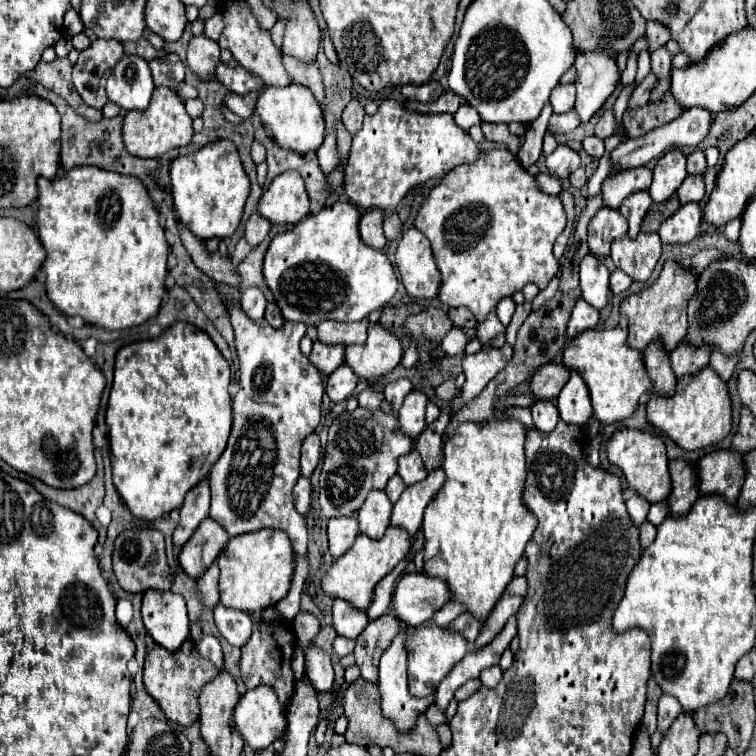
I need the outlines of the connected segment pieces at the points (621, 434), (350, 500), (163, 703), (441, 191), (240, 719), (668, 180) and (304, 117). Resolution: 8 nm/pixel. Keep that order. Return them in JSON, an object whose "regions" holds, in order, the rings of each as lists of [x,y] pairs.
{"regions":[[[[623,427],[611,435],[611,439],[605,445],[605,453],[607,453],[609,463],[619,467],[621,473],[625,475],[627,487],[633,489],[637,495],[645,497],[649,503],[659,503],[667,499],[667,495],[671,493],[671,479],[667,471],[669,459],[667,459],[665,443],[659,435]]],[[[381,409],[367,419],[337,417],[329,427],[325,459],[319,481],[321,517],[351,517],[355,515],[371,489],[385,489],[387,481],[397,473],[397,459],[413,449],[413,441],[399,433],[397,415],[385,415]]],[[[191,639],[183,641],[183,645],[173,653],[159,645],[153,645],[153,649],[145,657],[145,667],[143,667],[143,683],[147,693],[159,703],[163,715],[169,721],[175,721],[183,727],[189,727],[193,721],[197,721],[199,693],[209,681],[213,681],[219,675],[219,669],[211,661],[193,653],[195,653],[195,645]]],[[[489,149],[475,165],[459,165],[455,169],[451,169],[451,173],[447,173],[447,177],[443,177],[429,193],[427,201],[421,205],[419,213],[417,213],[417,219],[415,219],[415,227],[429,239],[431,243],[431,251],[433,251],[433,257],[435,257],[435,263],[437,263],[437,269],[441,273],[441,287],[439,287],[439,299],[441,303],[449,305],[449,307],[467,307],[475,319],[481,323],[485,321],[493,311],[495,311],[495,305],[499,303],[501,297],[511,297],[515,291],[523,291],[523,287],[527,283],[535,283],[539,289],[545,289],[547,283],[557,275],[559,271],[559,263],[553,255],[553,245],[555,245],[555,239],[561,235],[561,231],[565,229],[565,211],[563,211],[563,205],[559,201],[559,197],[553,197],[553,195],[547,195],[543,191],[537,189],[535,185],[535,179],[533,175],[529,175],[517,161],[517,157],[511,153],[511,151],[505,151],[505,149]]],[[[265,685],[249,689],[233,709],[233,723],[241,739],[257,753],[269,747],[287,727],[287,717]]],[[[671,149],[657,159],[653,167],[653,183],[649,187],[651,199],[655,203],[661,203],[667,197],[671,197],[679,189],[679,185],[685,181],[687,177],[685,161],[687,159],[679,149]]],[[[291,83],[287,87],[265,85],[257,97],[255,113],[259,115],[265,129],[271,133],[273,141],[283,149],[291,149],[295,153],[307,153],[307,151],[317,151],[319,145],[323,143],[323,133],[325,133],[323,111],[315,101],[313,93],[303,85],[297,83]]]]}

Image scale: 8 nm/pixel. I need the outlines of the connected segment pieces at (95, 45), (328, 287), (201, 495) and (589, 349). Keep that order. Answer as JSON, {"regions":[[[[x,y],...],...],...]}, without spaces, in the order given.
{"regions":[[[[95,39],[79,53],[77,63],[73,65],[73,85],[87,105],[103,109],[107,103],[105,81],[121,55],[123,45],[119,41],[103,39]]],[[[335,201],[333,205],[323,207],[317,215],[303,217],[297,225],[293,225],[293,229],[273,237],[263,261],[263,279],[271,289],[285,321],[303,321],[307,325],[317,325],[325,319],[359,323],[369,313],[383,309],[395,295],[399,281],[391,261],[383,255],[383,251],[371,249],[359,239],[357,223],[359,209],[349,201]]],[[[207,479],[199,481],[199,485],[195,485],[185,495],[185,503],[181,507],[181,521],[173,533],[175,547],[183,547],[197,529],[197,525],[209,515],[209,499],[211,499],[211,489]]],[[[619,325],[615,329],[589,329],[573,337],[563,349],[563,361],[569,371],[575,371],[583,377],[591,391],[593,417],[603,425],[625,419],[637,407],[637,401],[643,393],[651,389],[651,381],[643,369],[641,353],[635,353],[627,347],[627,329]]]]}

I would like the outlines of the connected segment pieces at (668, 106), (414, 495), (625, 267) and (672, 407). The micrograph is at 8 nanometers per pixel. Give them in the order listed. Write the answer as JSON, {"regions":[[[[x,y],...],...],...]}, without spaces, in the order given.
{"regions":[[[[671,95],[663,97],[661,103],[657,105],[645,105],[643,109],[635,111],[625,111],[623,123],[625,123],[625,137],[627,139],[637,139],[643,137],[645,133],[657,129],[659,125],[665,125],[679,117],[683,111],[677,107],[675,99]]],[[[435,469],[423,481],[405,487],[403,495],[393,505],[391,525],[403,527],[411,537],[415,537],[421,529],[425,507],[431,501],[431,497],[435,497],[435,493],[439,491],[439,485],[443,485],[443,469]]],[[[639,233],[635,239],[613,241],[611,259],[617,269],[635,281],[647,281],[661,257],[661,239],[657,233]]],[[[705,367],[697,375],[679,379],[671,397],[665,399],[653,395],[647,403],[647,421],[687,451],[719,443],[731,429],[731,403],[727,385],[711,367]]]]}

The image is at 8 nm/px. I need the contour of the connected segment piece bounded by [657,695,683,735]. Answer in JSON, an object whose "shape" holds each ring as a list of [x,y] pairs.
{"shape":[[[663,695],[659,699],[659,733],[661,735],[667,735],[667,729],[671,727],[671,721],[675,721],[679,715],[681,715],[681,705],[675,701],[675,697],[667,697]]]}

